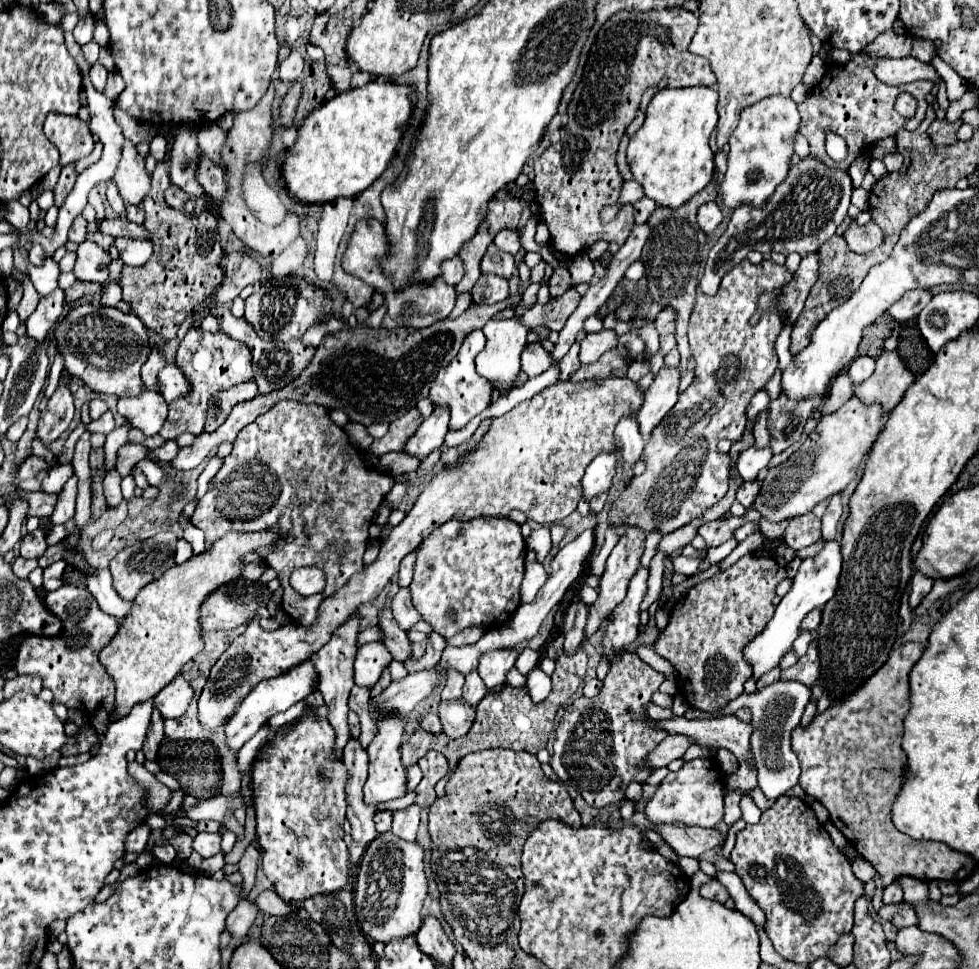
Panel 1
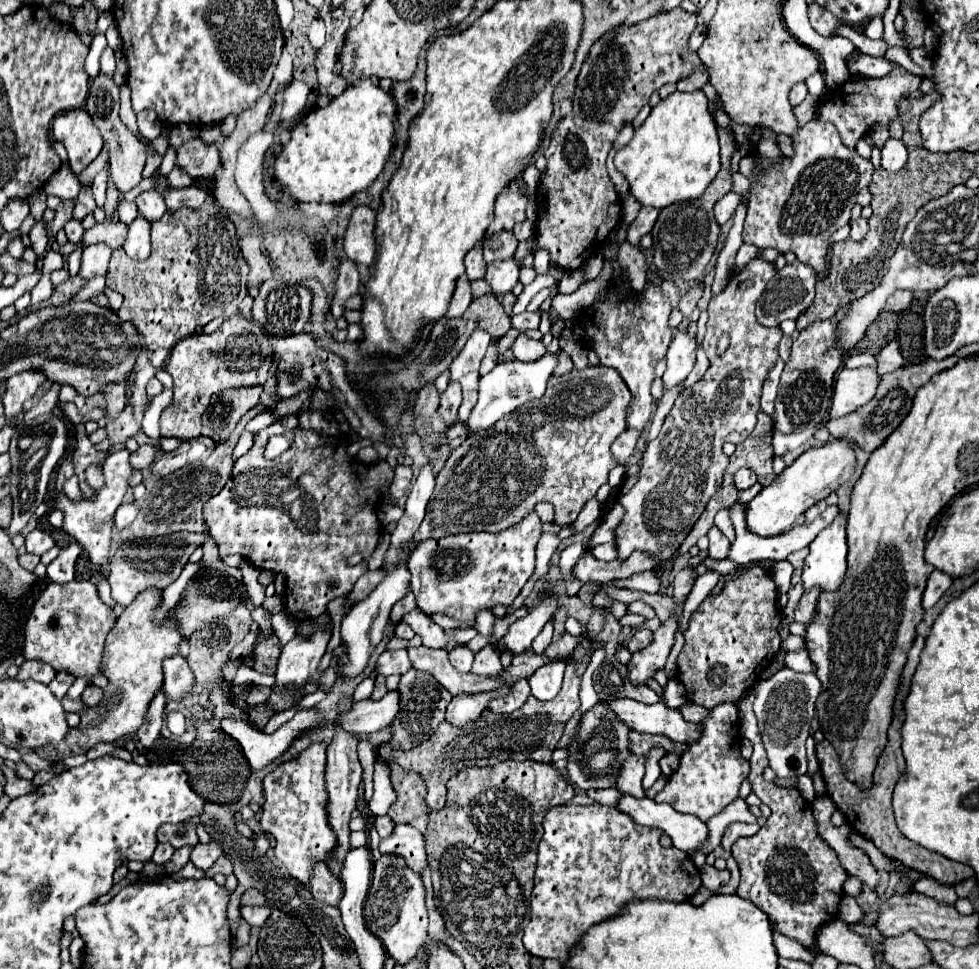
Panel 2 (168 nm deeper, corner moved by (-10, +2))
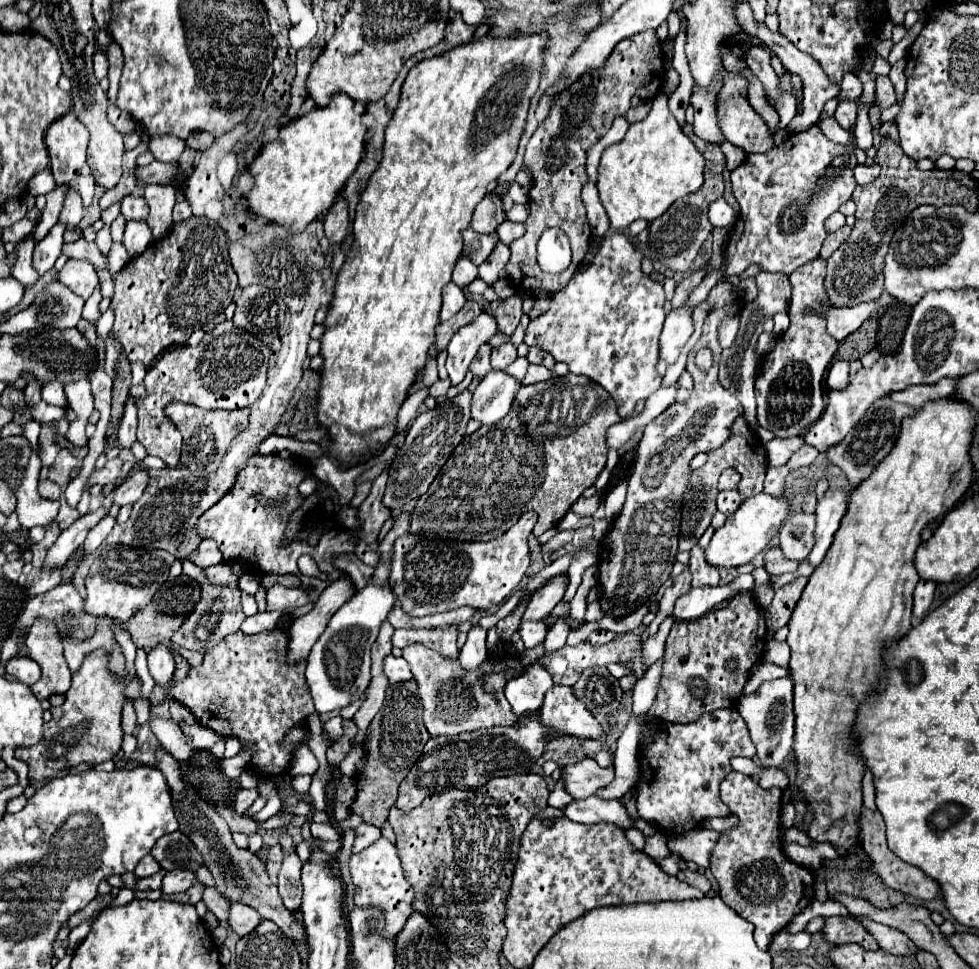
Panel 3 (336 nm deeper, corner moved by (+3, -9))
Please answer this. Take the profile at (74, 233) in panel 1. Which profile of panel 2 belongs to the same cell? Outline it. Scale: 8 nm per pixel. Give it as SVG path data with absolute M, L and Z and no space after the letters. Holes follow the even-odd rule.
M72 218L70 222L64 224L64 232L66 232L66 236L68 236L68 240L70 240L72 244L78 244L78 242L82 240L82 236L84 236L84 226L82 226L80 220Z

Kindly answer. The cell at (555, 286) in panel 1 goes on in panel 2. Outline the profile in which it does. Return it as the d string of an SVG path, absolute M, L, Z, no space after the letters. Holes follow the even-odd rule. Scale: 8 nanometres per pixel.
M550 286L550 288L544 288L544 290L540 290L534 298L532 298L532 302L528 304L528 312L536 312L538 308L540 308L540 304L546 300L546 298L552 298L552 296L558 296L560 292L558 292L558 286Z

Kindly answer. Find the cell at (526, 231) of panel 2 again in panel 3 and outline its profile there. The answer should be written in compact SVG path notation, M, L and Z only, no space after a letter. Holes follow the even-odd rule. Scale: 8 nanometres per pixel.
M505 221L501 223L501 227L497 227L497 235L503 243L511 245L515 239L519 239L525 233L525 225L523 223L513 223L513 221Z

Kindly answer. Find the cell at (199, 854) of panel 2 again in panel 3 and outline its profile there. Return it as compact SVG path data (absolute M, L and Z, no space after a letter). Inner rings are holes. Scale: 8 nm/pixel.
M171 871L165 875L161 891L171 895L171 893L181 893L187 891L195 883L195 877L191 871Z

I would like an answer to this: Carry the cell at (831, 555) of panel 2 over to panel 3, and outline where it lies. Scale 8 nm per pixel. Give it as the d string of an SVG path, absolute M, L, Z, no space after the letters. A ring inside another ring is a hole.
M827 489L825 495L819 499L817 503L817 529L815 529L815 547L809 553L809 561L813 565L819 565L827 553L827 549L831 547L833 535L839 529L839 523L843 519L843 515L847 513L847 493L843 489Z

